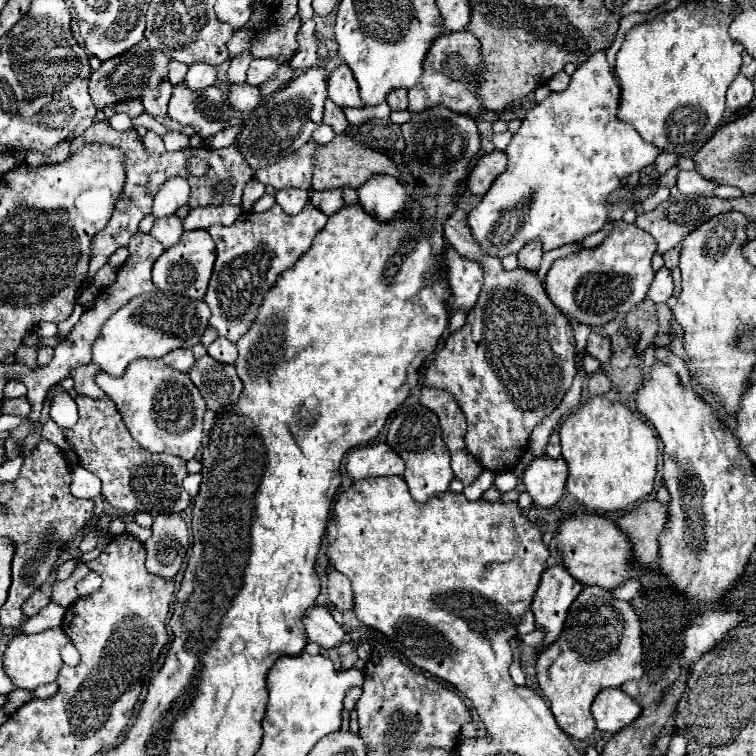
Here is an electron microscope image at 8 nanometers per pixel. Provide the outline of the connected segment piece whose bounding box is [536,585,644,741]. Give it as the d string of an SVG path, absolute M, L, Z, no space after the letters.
M588 585L570 605L560 637L548 645L536 663L538 685L550 701L550 709L558 727L574 739L588 739L596 723L590 705L598 691L620 687L628 679L640 679L642 669L642 637L640 619L628 601L616 599L610 591Z

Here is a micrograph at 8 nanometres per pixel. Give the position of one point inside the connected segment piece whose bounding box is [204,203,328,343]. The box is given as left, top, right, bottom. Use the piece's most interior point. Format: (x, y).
(250, 255)

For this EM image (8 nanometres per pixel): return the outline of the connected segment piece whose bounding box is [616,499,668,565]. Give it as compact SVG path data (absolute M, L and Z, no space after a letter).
M650 499L648 503L636 505L616 523L632 537L636 559L640 563L650 565L660 557L658 535L666 529L668 523L668 505L660 503L658 499Z

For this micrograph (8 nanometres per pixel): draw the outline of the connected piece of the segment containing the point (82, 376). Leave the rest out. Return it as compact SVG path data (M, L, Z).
M88 363L84 367L78 367L76 371L72 371L72 379L74 379L74 391L78 395L84 397L92 397L92 399L106 399L106 393L100 391L100 387L94 383L96 375L100 373L100 367L94 363Z

